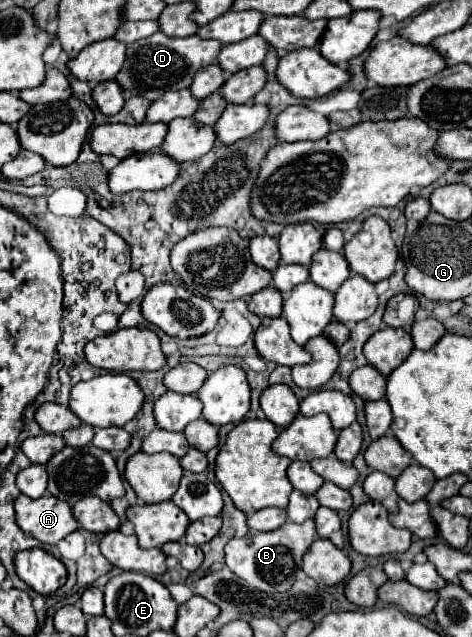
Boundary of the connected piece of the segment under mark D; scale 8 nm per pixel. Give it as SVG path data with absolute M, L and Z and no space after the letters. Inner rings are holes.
M160 31L160 33L154 33L152 37L146 37L142 41L128 45L126 63L116 75L116 81L124 87L124 93L128 97L142 93L150 101L156 101L158 97L164 97L168 91L186 89L198 69L218 61L220 51L222 51L220 41L202 39L196 35L178 39L178 37L168 37Z

